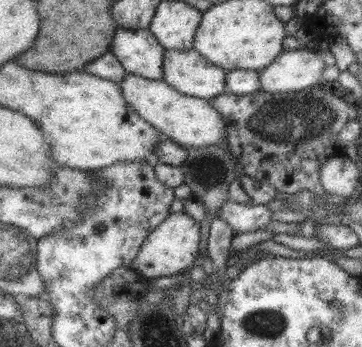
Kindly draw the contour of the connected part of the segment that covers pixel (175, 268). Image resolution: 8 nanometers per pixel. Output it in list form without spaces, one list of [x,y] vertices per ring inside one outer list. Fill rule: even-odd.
[[[170,213],[146,235],[128,268],[150,279],[182,273],[199,254],[198,231],[197,221],[186,213]]]

